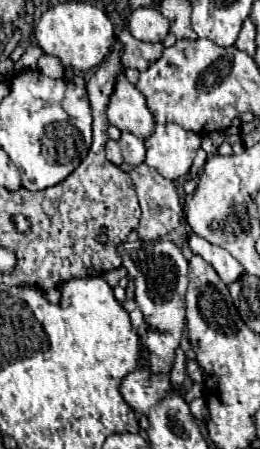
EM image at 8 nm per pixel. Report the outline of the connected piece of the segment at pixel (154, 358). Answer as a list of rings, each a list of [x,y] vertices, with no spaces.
[[[170,239],[156,241],[126,241],[118,245],[118,255],[122,259],[122,269],[128,271],[128,279],[134,283],[134,301],[144,313],[144,319],[162,329],[162,333],[144,333],[140,337],[142,347],[148,351],[148,365],[152,371],[170,371],[174,361],[174,351],[180,345],[184,333],[184,293],[188,285],[188,261],[182,251]]]

